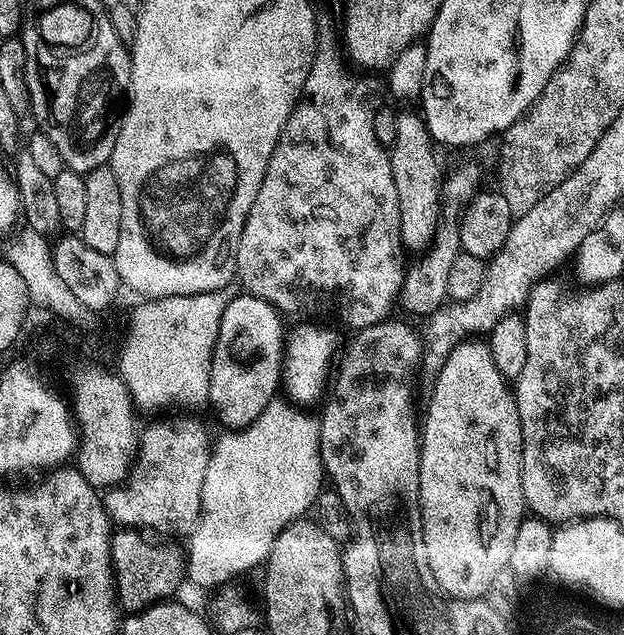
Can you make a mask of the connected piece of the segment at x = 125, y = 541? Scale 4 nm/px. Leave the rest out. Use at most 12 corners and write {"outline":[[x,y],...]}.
{"outline":[[113,533],[113,584],[126,614],[168,601],[187,577],[177,545]]}

